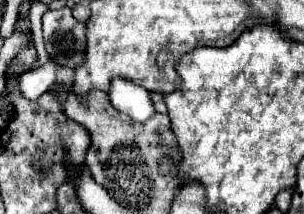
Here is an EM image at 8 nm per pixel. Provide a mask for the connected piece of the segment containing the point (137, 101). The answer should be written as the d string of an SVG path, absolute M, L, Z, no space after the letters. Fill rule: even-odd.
M112 80L108 96L114 108L128 114L134 122L146 122L156 114L150 92L130 80Z

